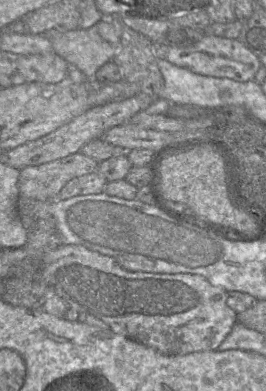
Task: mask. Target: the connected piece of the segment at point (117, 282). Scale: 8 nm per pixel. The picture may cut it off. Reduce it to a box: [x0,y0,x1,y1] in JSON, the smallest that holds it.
[42,245,237,356]

